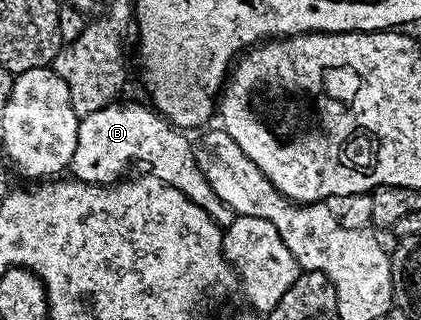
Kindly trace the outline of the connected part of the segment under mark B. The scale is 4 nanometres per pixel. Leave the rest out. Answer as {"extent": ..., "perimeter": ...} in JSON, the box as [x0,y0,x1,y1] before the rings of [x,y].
{"extent":[71,103,236,225],"perimeter":[[[107,103],[98,113],[90,113],[80,119],[78,141],[74,145],[71,174],[84,183],[107,185],[129,174],[131,163],[141,163],[154,177],[168,183],[174,189],[186,193],[190,201],[197,203],[215,223],[227,225],[236,220],[236,212],[214,193],[206,181],[202,169],[196,163],[194,143],[183,130],[177,129],[151,106],[140,103]]]}

